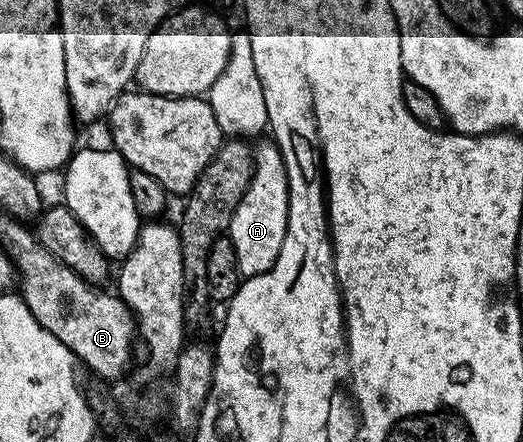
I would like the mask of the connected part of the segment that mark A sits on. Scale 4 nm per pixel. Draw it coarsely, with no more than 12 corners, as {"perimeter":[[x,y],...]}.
{"perimeter":[[255,145],[228,231],[243,279],[272,268],[288,224],[286,165]]}

